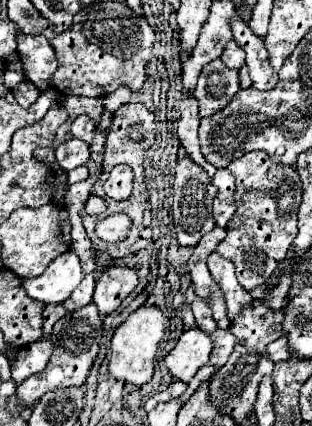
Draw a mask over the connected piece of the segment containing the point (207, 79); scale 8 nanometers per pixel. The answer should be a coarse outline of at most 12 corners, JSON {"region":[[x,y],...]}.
{"region":[[220,60],[200,72],[194,96],[200,118],[224,108],[240,90],[236,70]]}

